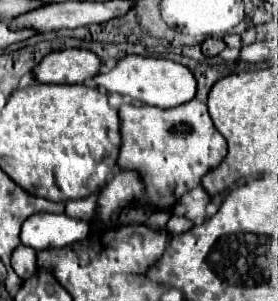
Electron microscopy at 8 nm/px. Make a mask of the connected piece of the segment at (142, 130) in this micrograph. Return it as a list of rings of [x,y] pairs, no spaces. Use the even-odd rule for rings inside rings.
[[[195,98],[187,104],[167,108],[167,110],[125,102],[119,106],[119,120],[121,120],[121,148],[119,148],[117,164],[119,164],[119,170],[139,172],[139,176],[145,182],[145,196],[139,202],[141,202],[141,206],[145,206],[149,210],[171,210],[181,200],[183,194],[187,194],[189,190],[193,190],[201,184],[201,176],[205,176],[205,172],[211,172],[227,156],[225,138],[215,130],[213,122],[209,118],[209,112],[207,112],[207,104],[203,100]],[[181,122],[187,122],[191,126],[189,134],[171,132],[171,128]]]

